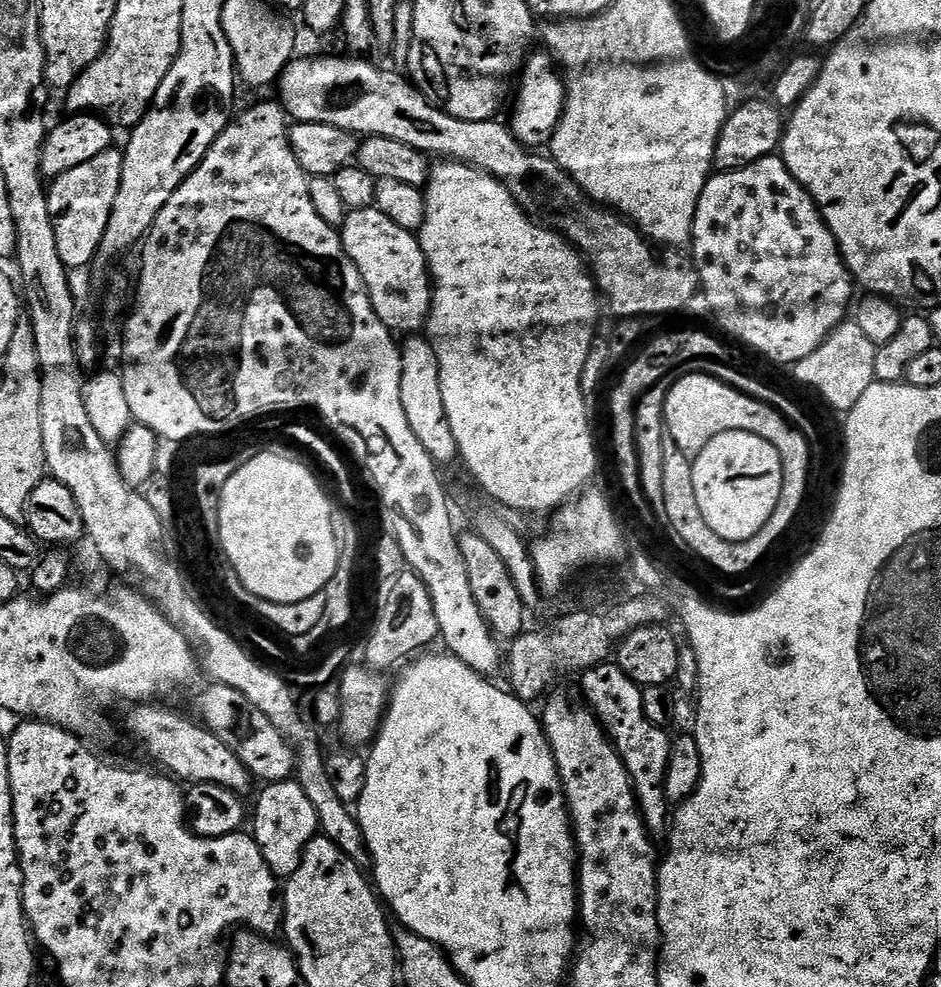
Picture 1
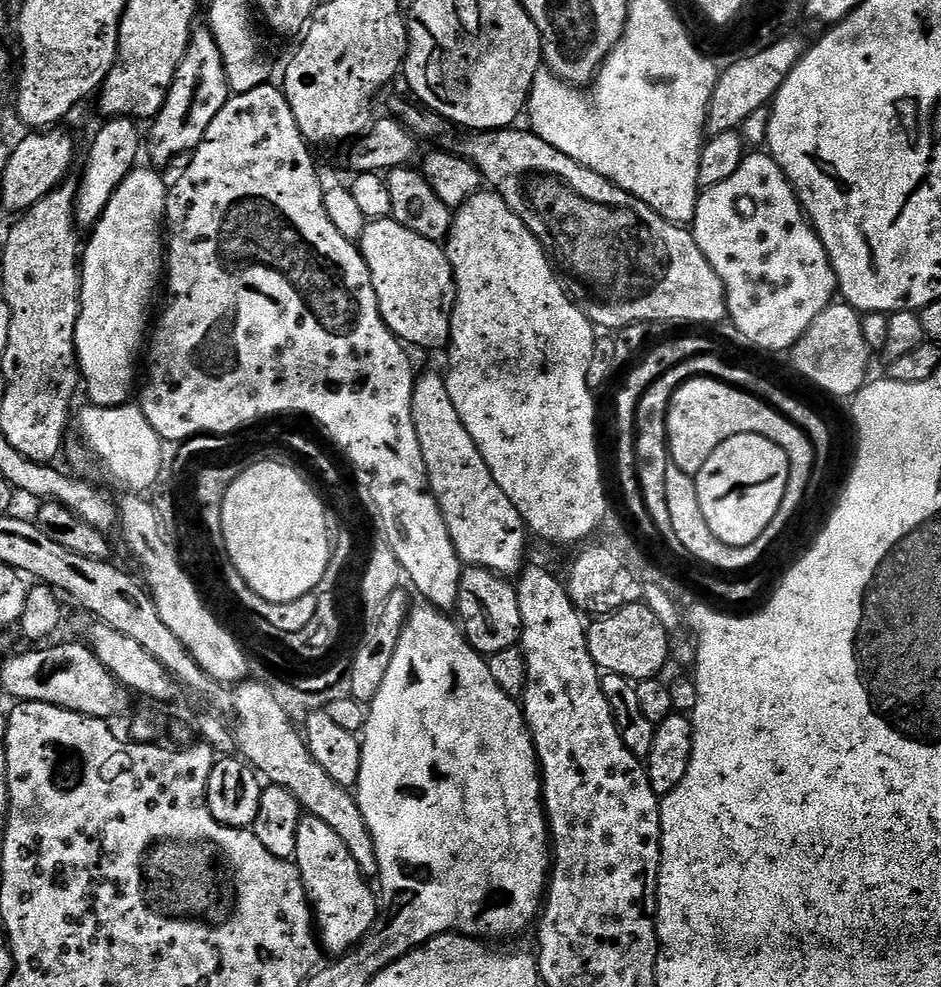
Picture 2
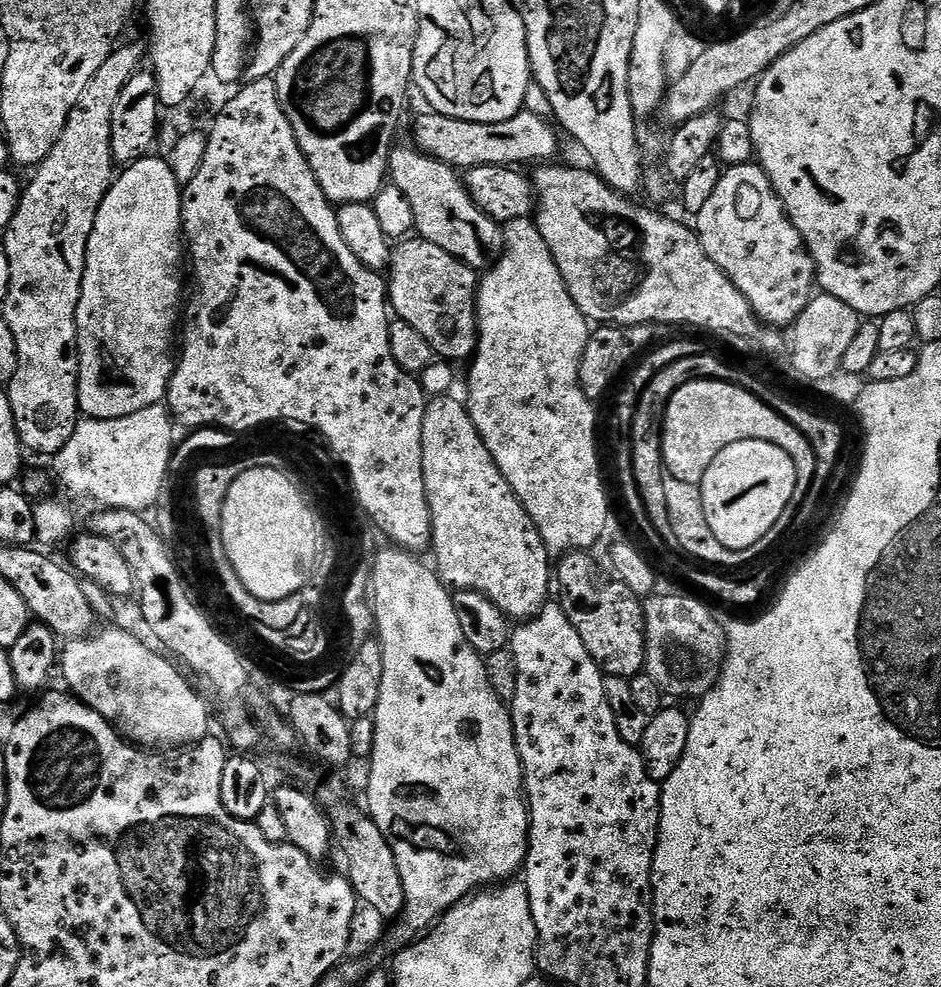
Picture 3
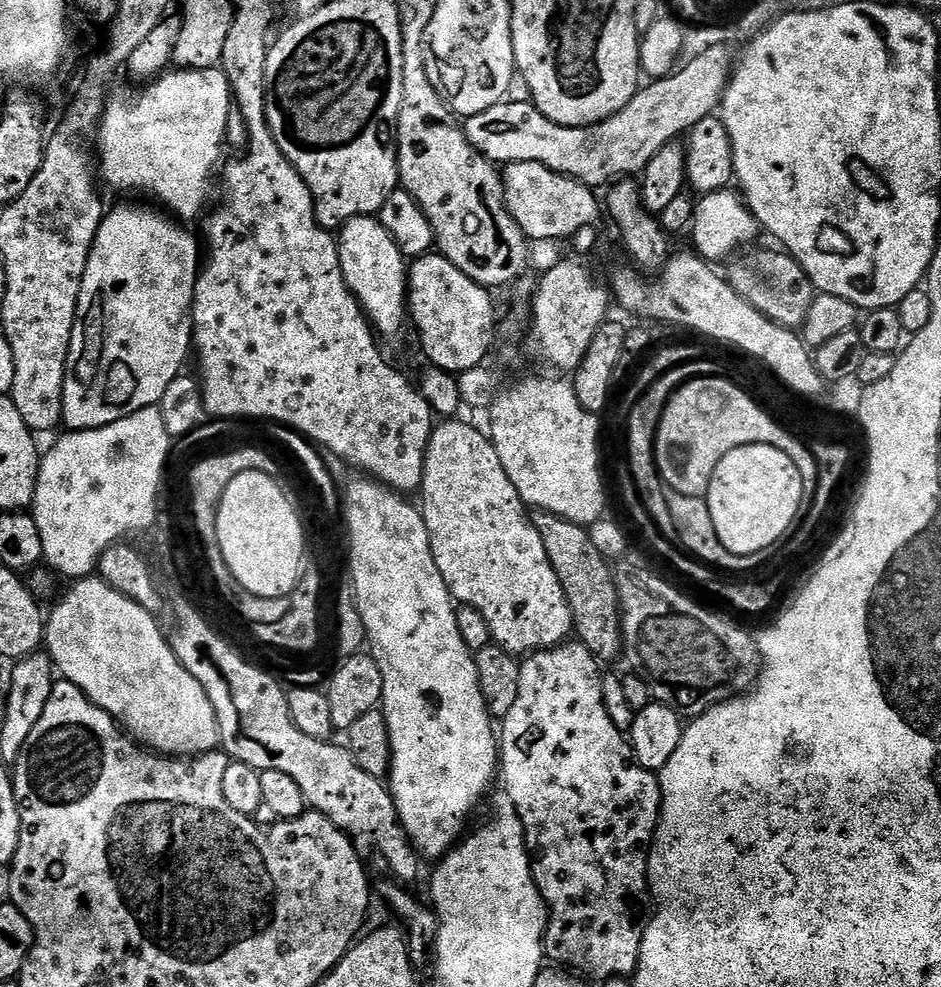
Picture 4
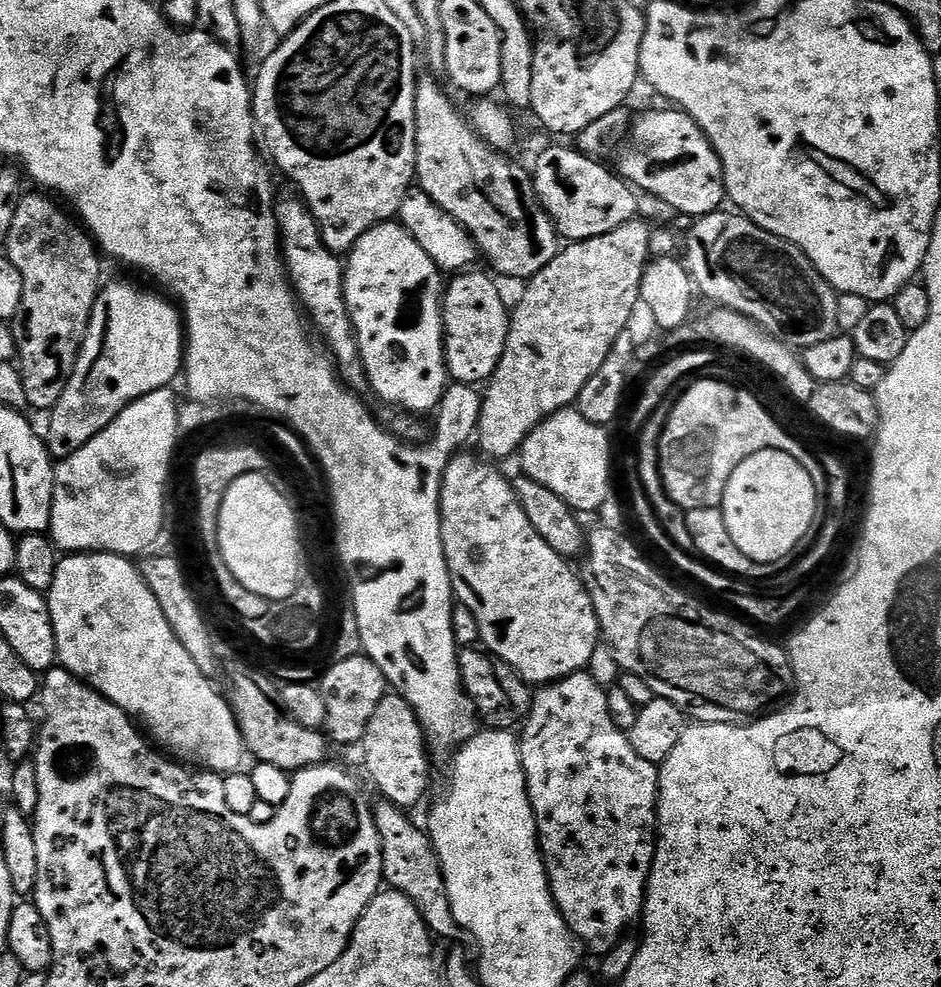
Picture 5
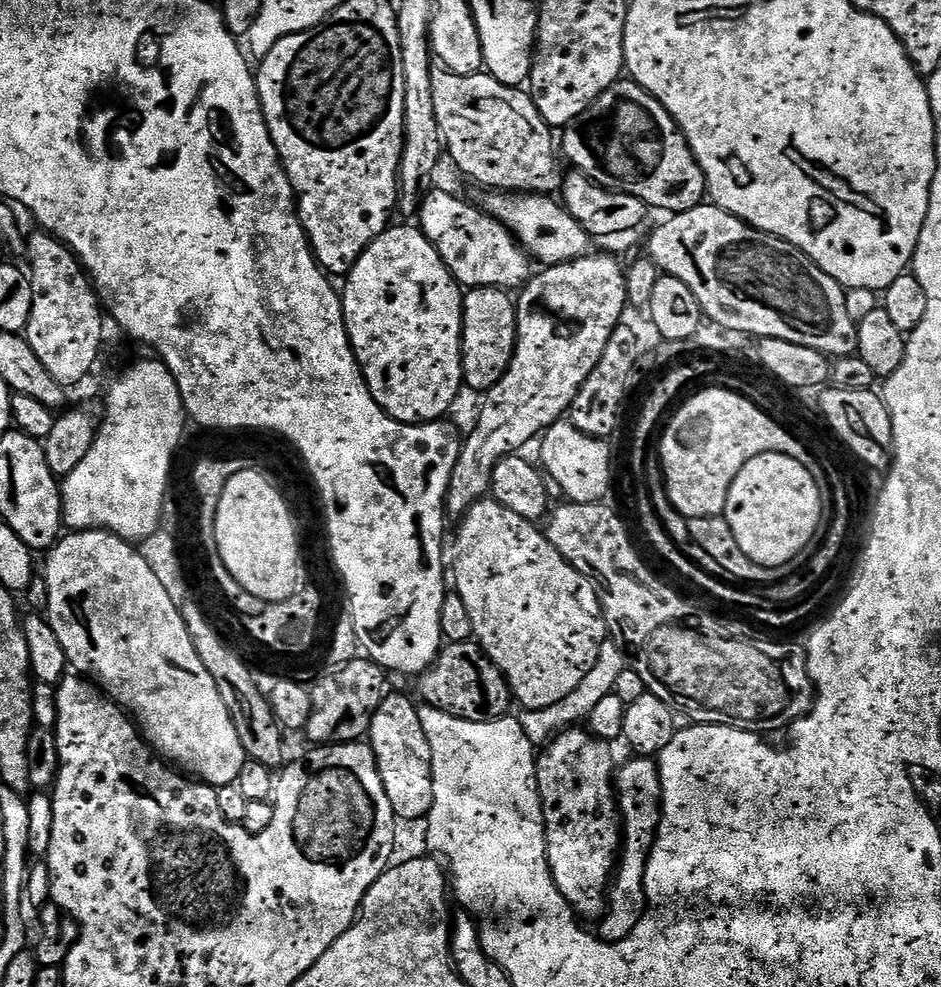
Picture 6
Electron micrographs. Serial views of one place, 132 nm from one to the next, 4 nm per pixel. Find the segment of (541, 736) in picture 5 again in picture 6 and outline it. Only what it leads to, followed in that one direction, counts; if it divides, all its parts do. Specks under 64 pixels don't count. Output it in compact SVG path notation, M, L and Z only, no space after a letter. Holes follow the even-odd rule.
M572 728L569 732L554 737L552 745L545 752L539 753L536 781L544 811L544 833L554 882L577 917L599 918L604 915L606 893L614 879L622 847L622 817L614 783L618 764L617 761L612 761L612 752L608 749L611 747L605 741L596 739L591 732L580 728Z

